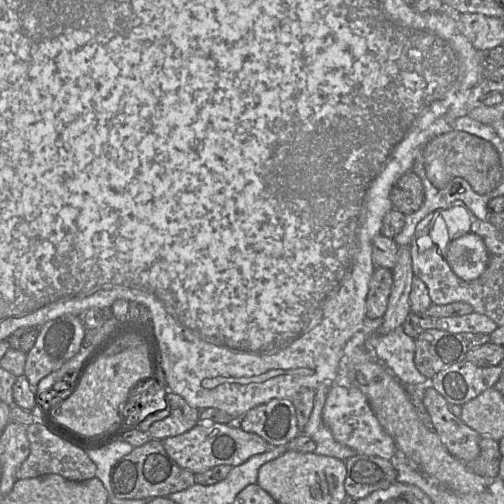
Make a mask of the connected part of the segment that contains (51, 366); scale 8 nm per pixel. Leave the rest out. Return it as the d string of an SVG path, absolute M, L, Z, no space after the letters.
M65 314L47 321L38 329L33 347L26 352L24 375L36 396L36 388L42 378L57 370L79 350L86 328L80 316Z

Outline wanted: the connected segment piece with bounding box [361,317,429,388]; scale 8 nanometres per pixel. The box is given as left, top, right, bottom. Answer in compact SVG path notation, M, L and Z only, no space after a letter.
M382 317L365 318L362 333L366 336L368 347L378 361L382 362L396 378L405 385L429 385L429 379L422 375L414 364L414 339L407 336L401 327L388 334L380 334Z

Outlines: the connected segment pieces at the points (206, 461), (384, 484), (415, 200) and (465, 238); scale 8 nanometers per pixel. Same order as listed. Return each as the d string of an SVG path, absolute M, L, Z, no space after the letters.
M198 422L188 431L162 439L168 455L182 468L194 474L218 465L237 466L250 457L263 453L271 446L259 435L242 430L237 423Z
M356 454L345 462L346 493L356 500L377 490L387 489L397 482L397 472L391 461L370 455Z
M413 171L402 175L394 184L391 192L392 208L405 216L417 211L424 202L424 185Z
M466 233L448 246L448 265L462 280L478 278L488 265L488 253L484 241L475 233Z

